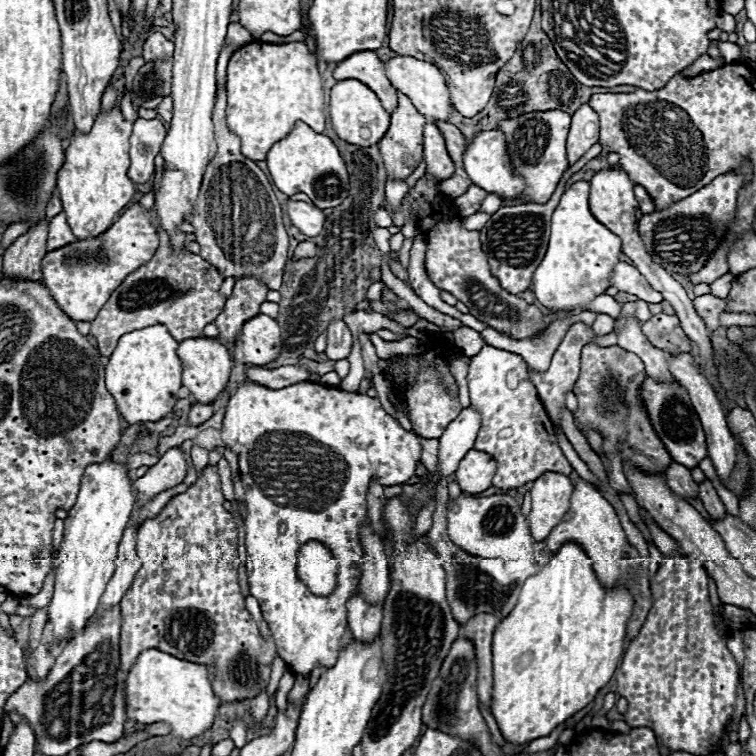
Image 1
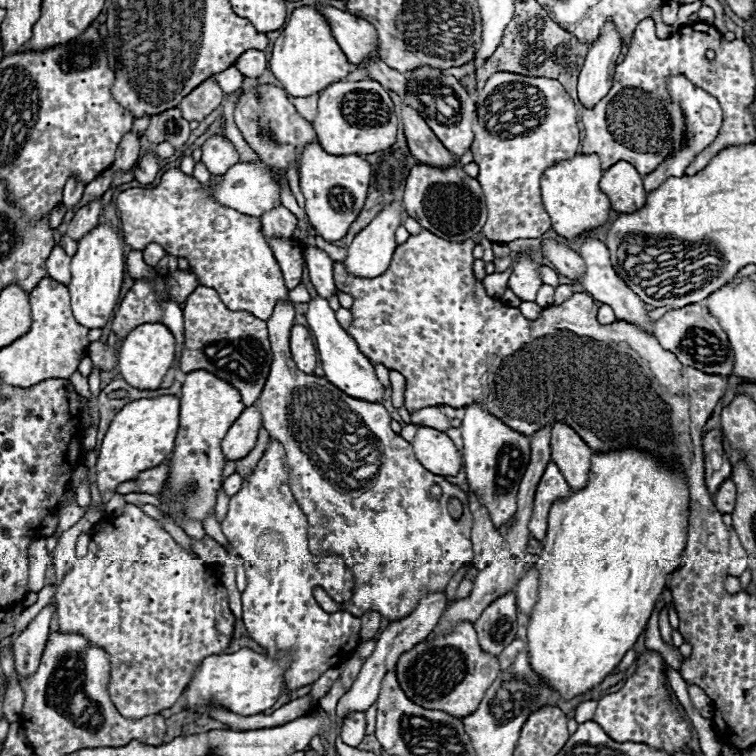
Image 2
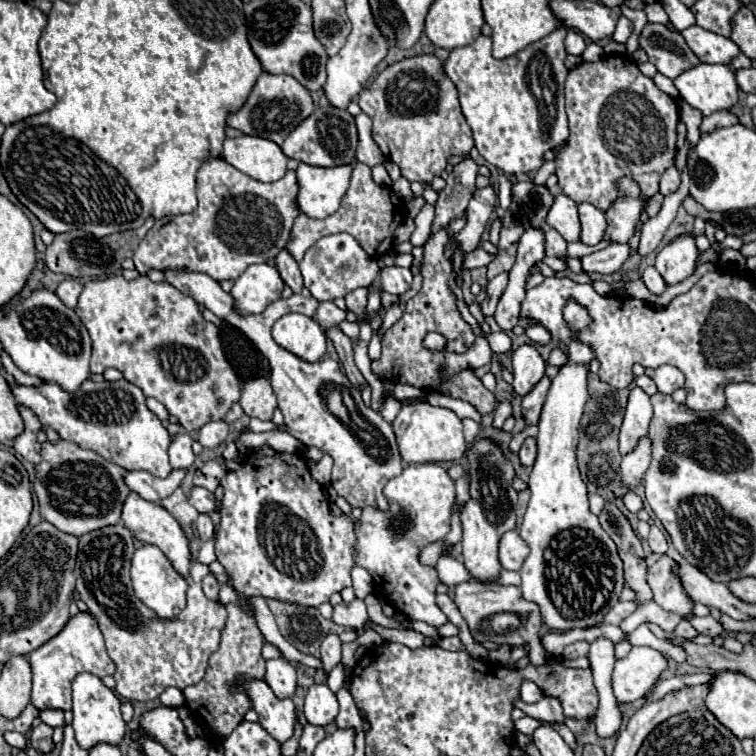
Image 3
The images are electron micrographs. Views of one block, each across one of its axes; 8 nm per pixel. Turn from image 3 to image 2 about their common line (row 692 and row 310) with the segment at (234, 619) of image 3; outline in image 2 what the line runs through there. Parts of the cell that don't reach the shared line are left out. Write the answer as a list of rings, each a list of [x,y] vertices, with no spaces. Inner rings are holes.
[[[198,286],[188,296],[188,300],[184,304],[184,350],[182,350],[182,358],[180,358],[182,372],[188,374],[194,370],[206,370],[206,372],[222,378],[224,382],[232,384],[242,394],[242,402],[246,406],[252,406],[264,390],[264,384],[266,384],[268,372],[270,372],[270,364],[272,364],[272,350],[270,350],[268,330],[266,330],[264,320],[258,320],[256,316],[252,316],[246,310],[228,310],[222,304],[218,292],[214,292],[214,288]]]

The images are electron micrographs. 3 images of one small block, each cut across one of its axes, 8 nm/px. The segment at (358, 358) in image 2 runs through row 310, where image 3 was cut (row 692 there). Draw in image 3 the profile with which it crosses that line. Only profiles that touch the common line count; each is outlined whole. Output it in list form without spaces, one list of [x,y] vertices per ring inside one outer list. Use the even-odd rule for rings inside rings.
[[[312,684],[304,702],[304,716],[314,726],[330,726],[338,714],[336,694],[328,684]]]

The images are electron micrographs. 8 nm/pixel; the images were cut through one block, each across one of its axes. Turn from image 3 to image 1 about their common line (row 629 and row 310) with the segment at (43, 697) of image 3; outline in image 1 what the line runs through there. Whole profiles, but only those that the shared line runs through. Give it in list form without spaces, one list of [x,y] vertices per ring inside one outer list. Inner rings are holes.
[[[140,202],[130,204],[130,208],[102,234],[86,240],[72,242],[58,250],[52,250],[42,260],[42,282],[52,292],[58,306],[72,318],[90,322],[98,316],[100,308],[110,298],[110,292],[154,256],[158,248],[158,232],[150,222],[150,210]]]

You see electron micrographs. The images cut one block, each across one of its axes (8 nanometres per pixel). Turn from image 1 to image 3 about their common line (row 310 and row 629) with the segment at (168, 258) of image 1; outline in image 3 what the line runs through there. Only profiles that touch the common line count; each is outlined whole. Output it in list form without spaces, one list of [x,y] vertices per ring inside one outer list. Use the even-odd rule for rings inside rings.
[[[124,524],[106,526],[80,538],[76,558],[76,590],[90,614],[98,620],[104,634],[110,660],[116,664],[116,694],[126,700],[154,700],[168,686],[184,690],[204,678],[208,658],[220,644],[220,632],[226,624],[226,608],[212,602],[202,592],[202,578],[210,572],[206,564],[192,562],[188,604],[180,616],[162,620],[146,608],[130,584],[130,560],[134,554],[134,536]]]

